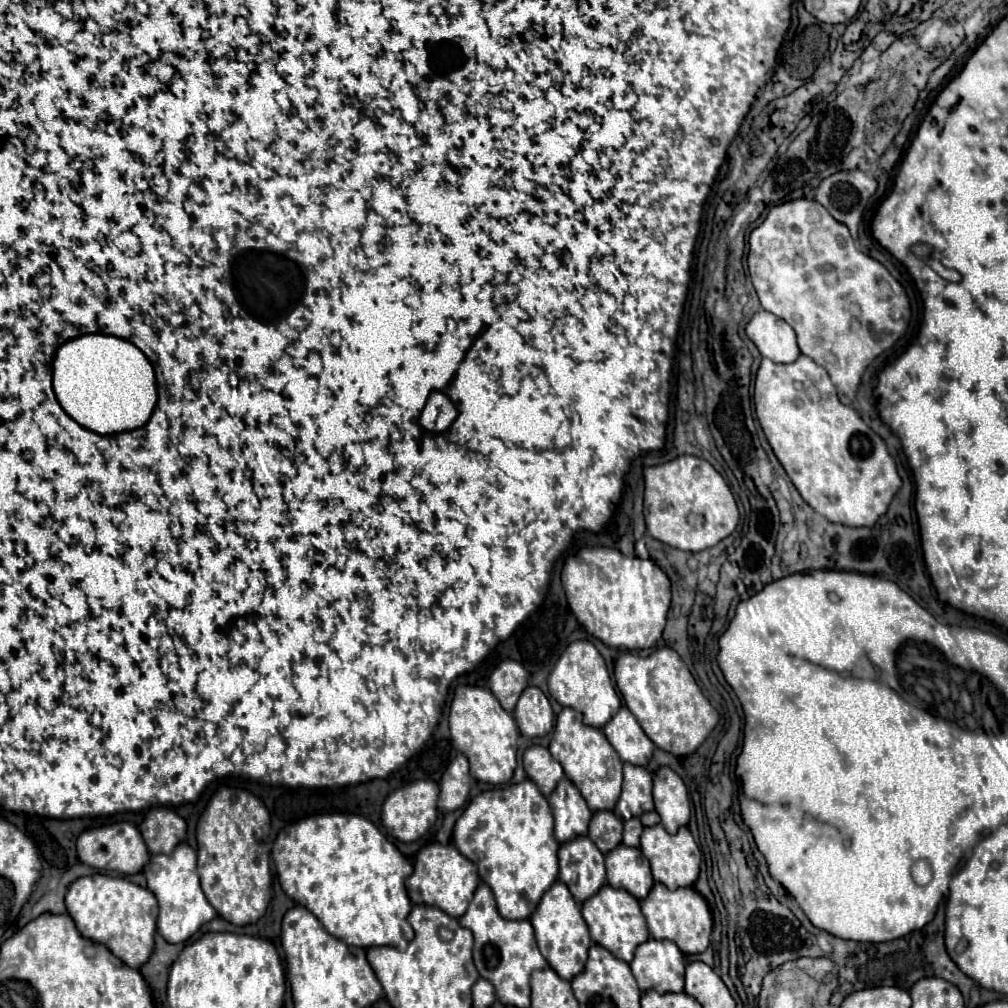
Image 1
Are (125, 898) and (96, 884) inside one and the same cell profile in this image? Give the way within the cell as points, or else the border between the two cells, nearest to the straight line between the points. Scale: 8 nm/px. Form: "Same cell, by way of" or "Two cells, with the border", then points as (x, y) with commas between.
Same cell, by way of (126, 891)

